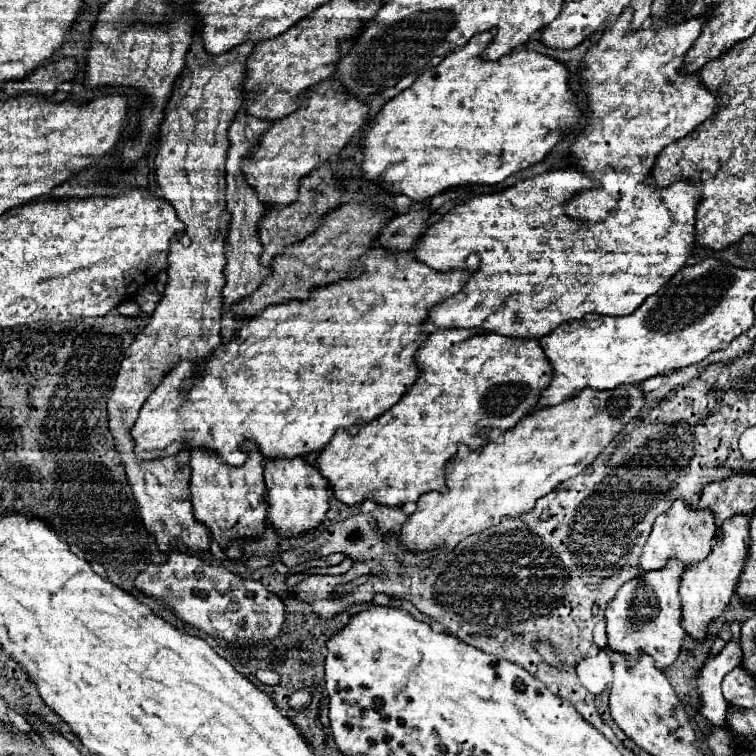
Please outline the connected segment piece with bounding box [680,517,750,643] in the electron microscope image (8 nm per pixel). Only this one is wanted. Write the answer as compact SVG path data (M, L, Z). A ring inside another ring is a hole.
M734 517L734 521L726 523L722 529L722 541L714 541L714 549L702 565L694 565L694 569L684 569L682 583L680 583L680 597L682 597L682 627L686 633L702 643L708 635L708 627L714 619L718 619L730 603L730 597L736 589L736 583L744 571L746 557L748 557L748 517Z

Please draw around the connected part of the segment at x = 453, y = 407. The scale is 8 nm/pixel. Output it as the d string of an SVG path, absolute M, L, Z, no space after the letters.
M448 329L428 335L416 353L418 355L414 355L414 361L420 369L420 377L402 395L402 399L378 419L362 423L358 435L336 433L318 455L316 469L328 481L334 497L346 505L360 505L364 499L372 499L378 505L402 507L408 501L416 503L418 497L428 491L446 491L444 469L450 457L454 457L456 445L464 443L472 451L480 449L484 443L488 443L478 435L480 429L490 429L490 441L498 439L536 405L540 391L550 383L552 377L550 363L546 361L538 339L520 341L496 333Z

